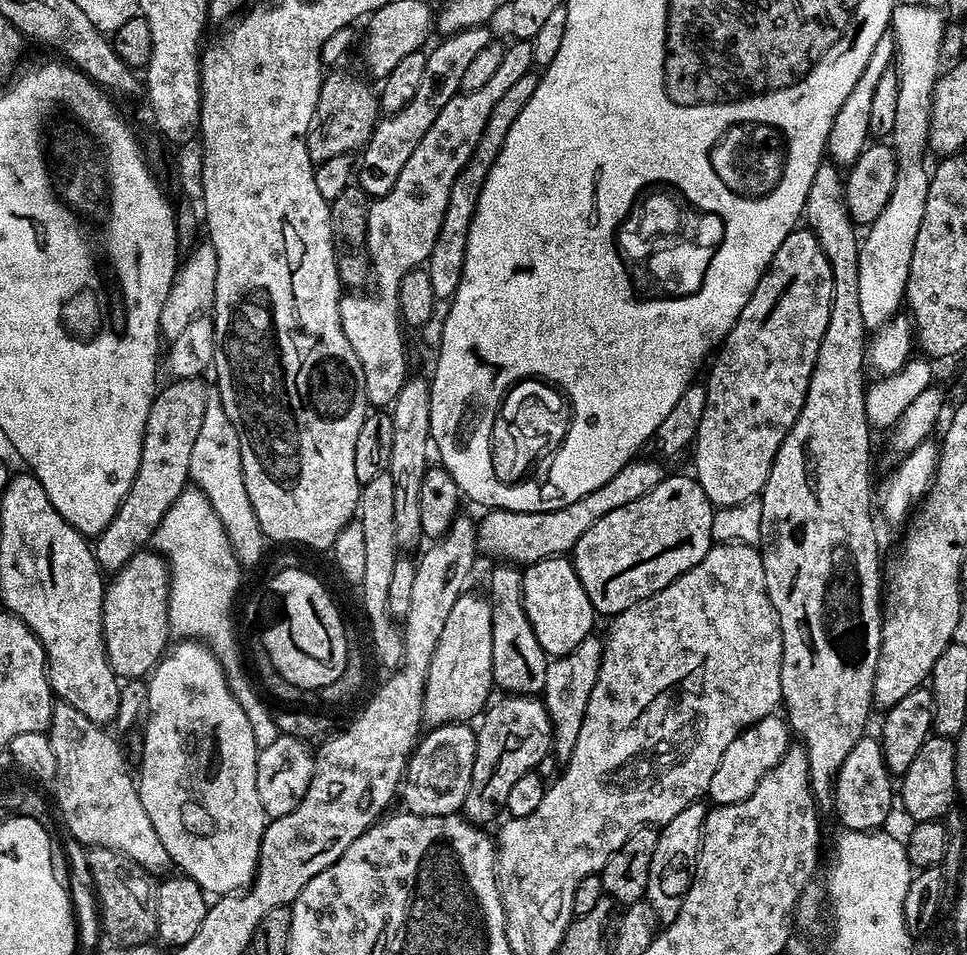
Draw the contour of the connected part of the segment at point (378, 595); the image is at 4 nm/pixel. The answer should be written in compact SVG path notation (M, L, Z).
M388 471L378 474L378 478L362 485L358 519L362 526L362 534L366 534L366 570L362 573L358 592L364 595L364 608L368 611L369 622L372 623L372 640L376 643L381 658L392 664L391 666L396 666L404 655L404 641L397 621L388 610L390 570L394 570L394 562L398 559L394 530L394 478L390 478Z

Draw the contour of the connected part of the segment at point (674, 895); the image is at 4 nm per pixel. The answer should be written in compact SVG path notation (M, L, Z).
M696 801L676 814L670 822L659 829L658 843L650 860L649 881L645 892L645 900L656 911L657 921L664 926L672 924L682 908L685 894L692 884L692 876L696 873L697 858L704 837L704 822L707 816L707 805Z

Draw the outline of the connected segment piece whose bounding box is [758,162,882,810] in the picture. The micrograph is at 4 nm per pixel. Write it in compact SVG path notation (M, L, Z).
M822 162L818 170L814 170L814 182L810 182L810 194L806 194L803 219L807 227L818 238L818 246L822 246L822 254L826 254L826 262L830 262L832 271L832 301L830 302L830 322L826 322L826 334L822 334L822 346L818 346L818 358L814 362L814 370L810 374L810 386L806 390L806 402L802 402L802 410L778 454L774 458L774 466L770 470L770 478L766 478L766 486L760 493L762 504L761 536L758 551L762 558L762 570L766 574L766 594L778 614L778 622L782 630L782 701L783 711L786 713L789 729L802 739L802 746L806 750L806 758L810 762L810 786L812 796L821 809L831 809L834 804L836 790L836 775L846 762L846 754L854 750L854 742L858 742L866 735L864 728L868 724L868 715L874 712L872 691L874 690L874 674L878 666L880 653L880 626L882 623L882 556L880 560L880 544L876 541L876 524L872 521L874 516L874 484L868 477L872 468L872 436L866 414L864 394L866 389L865 347L866 329L862 322L862 310L858 306L858 254L861 241L858 239L857 225L853 223L848 213L846 198L844 197L845 177L841 169L832 162Z

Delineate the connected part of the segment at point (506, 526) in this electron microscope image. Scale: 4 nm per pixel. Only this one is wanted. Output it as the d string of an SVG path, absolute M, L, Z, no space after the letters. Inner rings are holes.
M633 459L626 466L622 466L622 470L618 470L618 474L614 474L614 478L610 478L610 482L602 482L602 486L598 486L598 490L590 490L590 494L578 498L578 502L570 502L570 506L562 506L558 510L549 512L485 511L484 517L479 517L476 525L477 549L483 555L485 552L486 555L493 556L493 561L507 562L513 566L536 564L539 560L548 560L551 556L571 553L578 538L582 538L582 534L586 534L586 530L590 530L590 526L594 526L594 522L598 522L598 518L606 518L606 514L610 514L610 510L619 510L621 506L627 506L629 502L642 498L642 494L650 494L650 490L654 490L654 486L658 486L664 481L666 469L660 464L655 464L655 462L660 462L655 459L652 459L653 461L640 459Z

